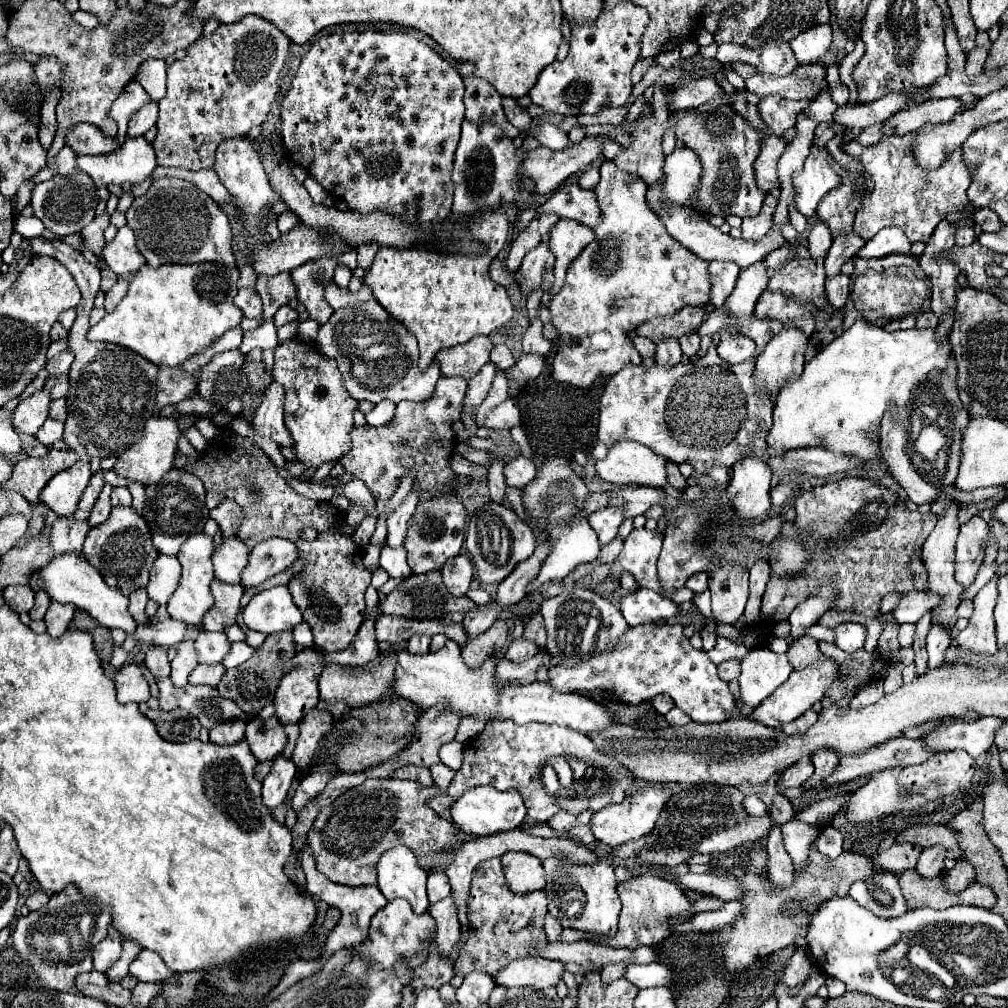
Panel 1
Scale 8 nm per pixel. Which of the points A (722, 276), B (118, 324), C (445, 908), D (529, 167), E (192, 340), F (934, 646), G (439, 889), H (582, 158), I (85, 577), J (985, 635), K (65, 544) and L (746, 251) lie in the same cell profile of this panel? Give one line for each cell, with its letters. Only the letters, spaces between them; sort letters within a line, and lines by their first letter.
A
B E
C
D H
F
G
I
J
K
L

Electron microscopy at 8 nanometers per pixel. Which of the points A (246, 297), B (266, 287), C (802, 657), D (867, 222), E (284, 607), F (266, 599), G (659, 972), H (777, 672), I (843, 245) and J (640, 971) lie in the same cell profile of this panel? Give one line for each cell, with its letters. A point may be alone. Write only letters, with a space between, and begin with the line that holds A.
A
B
C
D
E F
G J
H
I

